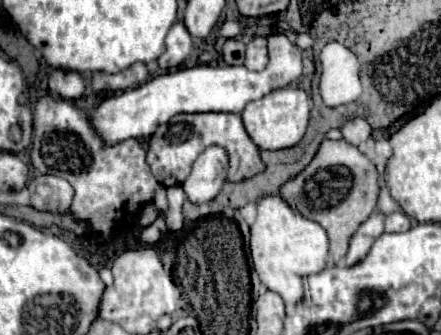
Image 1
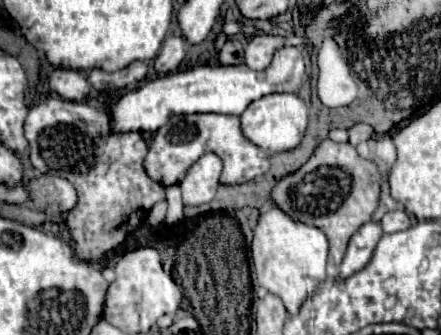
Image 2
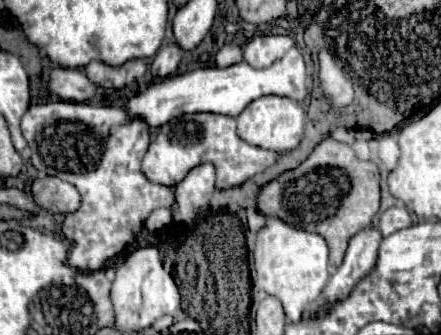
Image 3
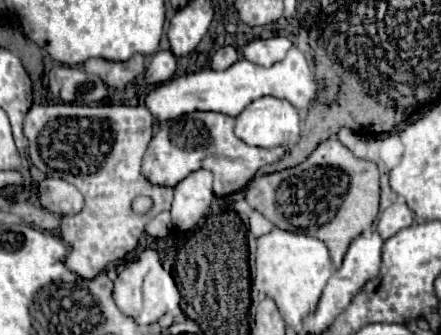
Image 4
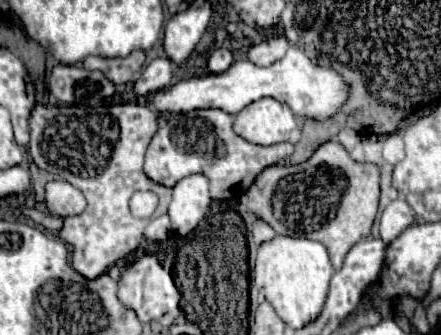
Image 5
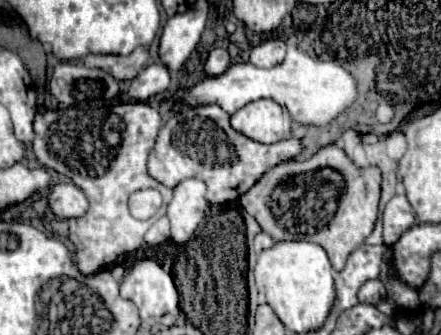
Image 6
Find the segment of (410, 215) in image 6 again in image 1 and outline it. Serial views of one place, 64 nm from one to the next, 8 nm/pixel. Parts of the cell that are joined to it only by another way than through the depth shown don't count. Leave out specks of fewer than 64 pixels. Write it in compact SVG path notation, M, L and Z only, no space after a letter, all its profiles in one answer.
M394 212L386 216L386 232L406 232L410 228L410 218L404 212Z

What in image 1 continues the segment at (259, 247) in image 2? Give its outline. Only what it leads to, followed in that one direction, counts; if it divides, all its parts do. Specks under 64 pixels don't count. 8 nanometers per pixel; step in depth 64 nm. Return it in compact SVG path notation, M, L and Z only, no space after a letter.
M280 194L262 196L256 208L258 208L258 218L250 226L252 234L250 250L254 268L268 290L278 292L286 304L296 304L304 292L302 276L320 272L326 266L326 256L328 256L326 230L318 222L308 220L300 212L292 210L290 204Z

